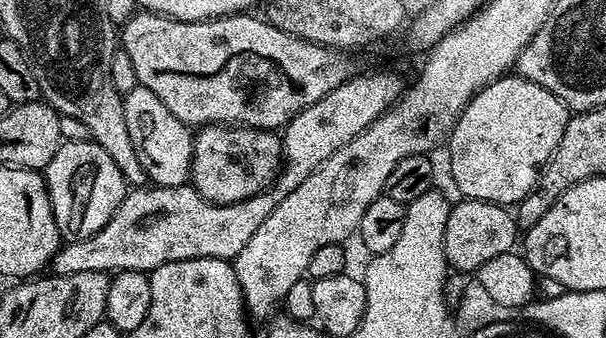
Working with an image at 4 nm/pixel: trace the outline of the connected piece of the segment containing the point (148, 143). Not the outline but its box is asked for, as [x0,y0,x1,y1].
[122,84,194,187]

